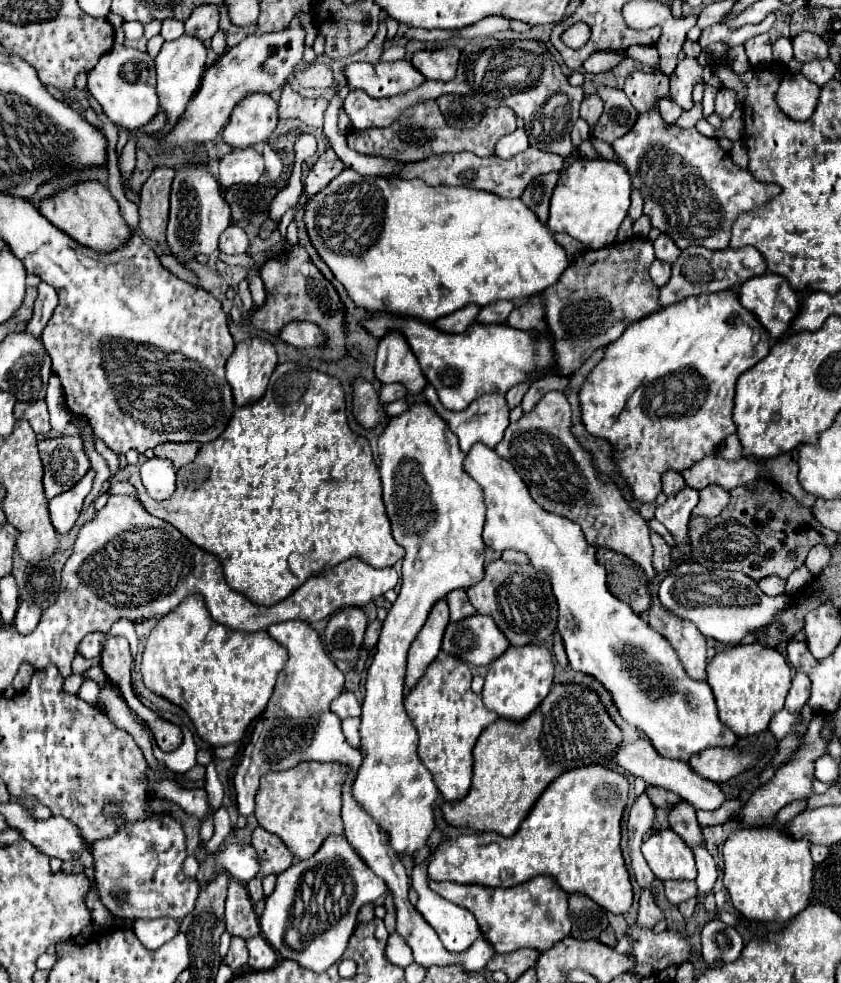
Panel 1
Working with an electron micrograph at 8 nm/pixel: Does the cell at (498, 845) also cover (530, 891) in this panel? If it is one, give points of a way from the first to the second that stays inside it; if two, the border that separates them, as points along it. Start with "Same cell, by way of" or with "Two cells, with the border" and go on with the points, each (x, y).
Two cells, with the border (429, 879), (469, 885), (475, 884), (488, 888), (509, 888), (529, 882), (536, 876), (548, 875), (569, 895)

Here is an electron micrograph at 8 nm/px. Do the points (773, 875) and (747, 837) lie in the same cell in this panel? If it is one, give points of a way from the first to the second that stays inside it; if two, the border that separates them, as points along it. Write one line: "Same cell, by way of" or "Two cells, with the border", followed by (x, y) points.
Same cell, by way of (772, 857)

